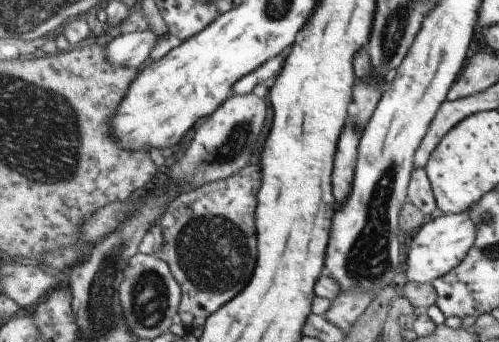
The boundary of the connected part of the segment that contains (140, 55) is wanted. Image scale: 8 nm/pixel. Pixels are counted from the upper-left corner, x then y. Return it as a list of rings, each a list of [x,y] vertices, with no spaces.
[[[149,30],[119,35],[107,44],[106,59],[116,67],[140,67],[161,37]]]

